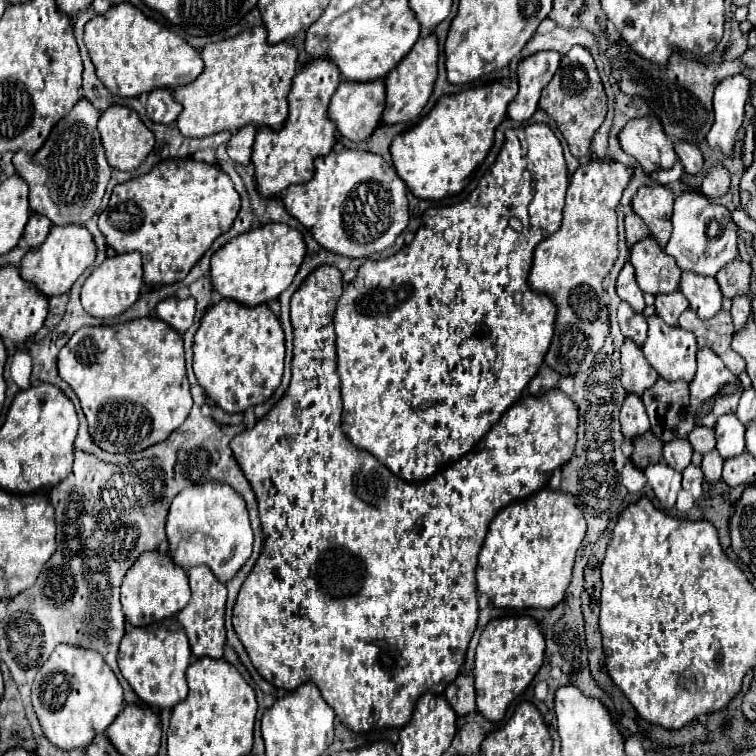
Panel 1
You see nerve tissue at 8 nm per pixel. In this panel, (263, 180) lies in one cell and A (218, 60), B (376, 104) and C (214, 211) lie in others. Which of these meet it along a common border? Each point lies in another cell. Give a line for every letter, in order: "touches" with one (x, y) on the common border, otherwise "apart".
A: touches (287, 109)
B: touches (328, 109)
C: apart

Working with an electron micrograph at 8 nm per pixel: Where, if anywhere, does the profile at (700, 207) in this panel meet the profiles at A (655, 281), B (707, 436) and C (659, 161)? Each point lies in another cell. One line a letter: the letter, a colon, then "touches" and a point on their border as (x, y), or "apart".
A: touches (674, 259)
B: apart
C: apart

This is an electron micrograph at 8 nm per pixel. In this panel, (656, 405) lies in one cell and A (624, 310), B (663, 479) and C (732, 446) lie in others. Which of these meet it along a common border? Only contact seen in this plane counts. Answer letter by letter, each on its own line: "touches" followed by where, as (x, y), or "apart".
A: apart
B: apart
C: apart

